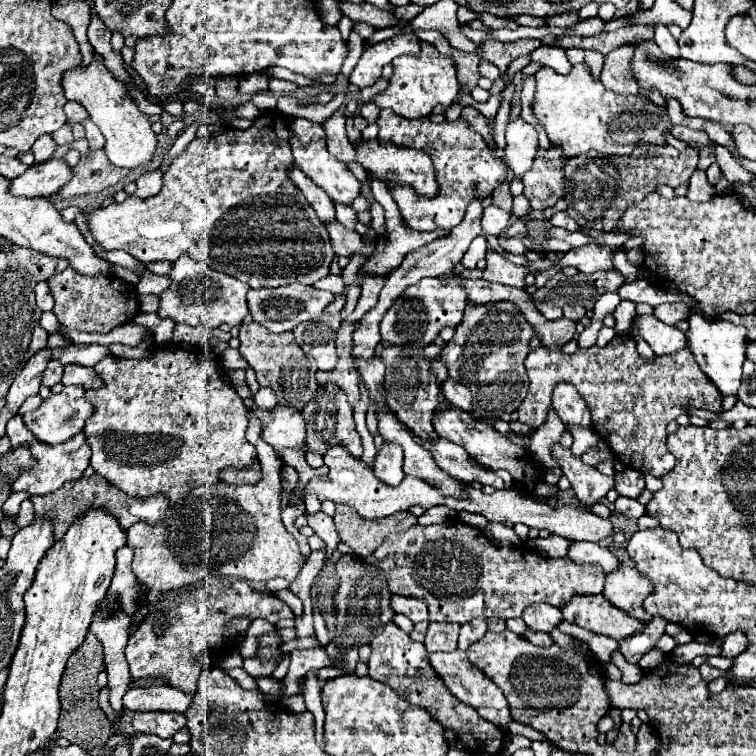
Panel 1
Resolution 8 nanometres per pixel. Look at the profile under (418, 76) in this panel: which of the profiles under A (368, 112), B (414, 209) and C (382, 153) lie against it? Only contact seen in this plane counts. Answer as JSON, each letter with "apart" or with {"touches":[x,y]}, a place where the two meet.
{"A":{"touches":[376,104]},"B":{"touches":[404,116]},"C":"apart"}

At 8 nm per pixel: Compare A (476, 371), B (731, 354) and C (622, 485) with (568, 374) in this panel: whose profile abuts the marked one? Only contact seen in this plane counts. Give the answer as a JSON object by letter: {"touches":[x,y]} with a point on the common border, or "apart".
{"A":{"touches":[528,380]},"B":{"touches":[703,372]},"C":{"touches":[636,470]}}

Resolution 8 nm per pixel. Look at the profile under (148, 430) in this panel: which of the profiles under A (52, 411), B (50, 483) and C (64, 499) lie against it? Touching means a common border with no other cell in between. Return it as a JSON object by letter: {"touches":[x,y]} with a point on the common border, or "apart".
{"A":{"touches":[91,412]},"B":{"touches":[89,445]},"C":{"touches":[119,488]}}

